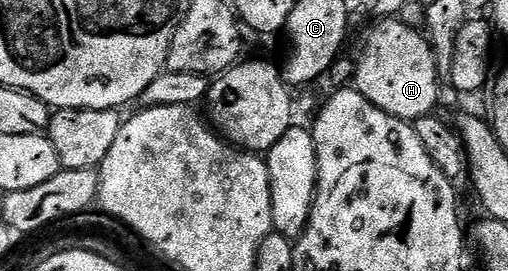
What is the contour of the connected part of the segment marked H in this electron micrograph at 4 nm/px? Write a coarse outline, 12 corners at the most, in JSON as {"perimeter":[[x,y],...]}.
{"perimeter":[[381,17],[355,59],[354,89],[395,118],[433,113],[432,44]]}

